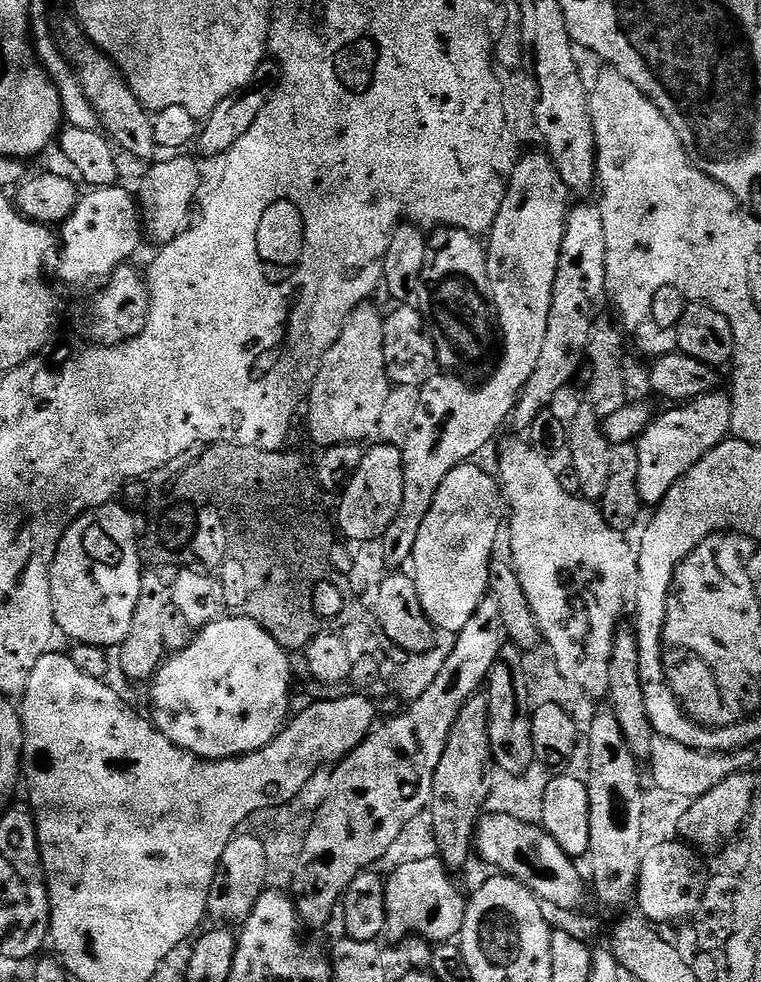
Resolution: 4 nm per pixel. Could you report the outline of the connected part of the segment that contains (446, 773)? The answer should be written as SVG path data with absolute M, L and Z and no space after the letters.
M479 692L468 699L459 711L434 776L430 809L434 814L439 855L450 870L466 865L470 854L472 855L480 817L490 798L488 772L492 761L489 702L487 695Z

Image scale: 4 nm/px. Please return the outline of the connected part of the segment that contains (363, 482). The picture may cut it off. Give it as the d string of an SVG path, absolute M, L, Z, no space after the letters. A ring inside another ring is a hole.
M380 444L374 448L368 448L363 456L361 466L355 471L354 478L343 489L338 508L338 518L336 517L337 529L347 537L347 541L359 544L368 540L379 539L386 531L387 527L395 520L401 504L403 502L403 451L396 445Z

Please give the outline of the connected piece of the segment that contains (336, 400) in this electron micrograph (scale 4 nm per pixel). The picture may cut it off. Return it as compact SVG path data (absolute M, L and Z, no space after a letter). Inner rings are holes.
M365 302L352 311L352 317L348 320L348 324L342 330L342 334L338 338L338 342L334 342L334 346L330 346L330 350L324 355L324 359L320 361L316 369L316 380L309 388L309 393L306 397L306 408L308 404L308 428L316 443L320 444L321 449L332 448L336 444L350 444L357 442L364 442L379 424L382 414L386 408L388 400L388 388L390 389L390 381L388 378L388 371L386 370L386 362L384 361L384 321L385 317L380 316L380 312L375 308L375 303Z

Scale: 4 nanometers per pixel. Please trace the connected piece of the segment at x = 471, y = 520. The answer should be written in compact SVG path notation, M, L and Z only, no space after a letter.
M467 462L446 474L434 496L433 505L421 522L410 561L411 567L416 567L416 593L420 595L425 617L451 634L460 633L466 622L470 622L474 610L478 610L480 603L489 595L491 562L496 552L496 539L500 536L500 504L502 508L502 488L497 477L479 468L476 462Z

